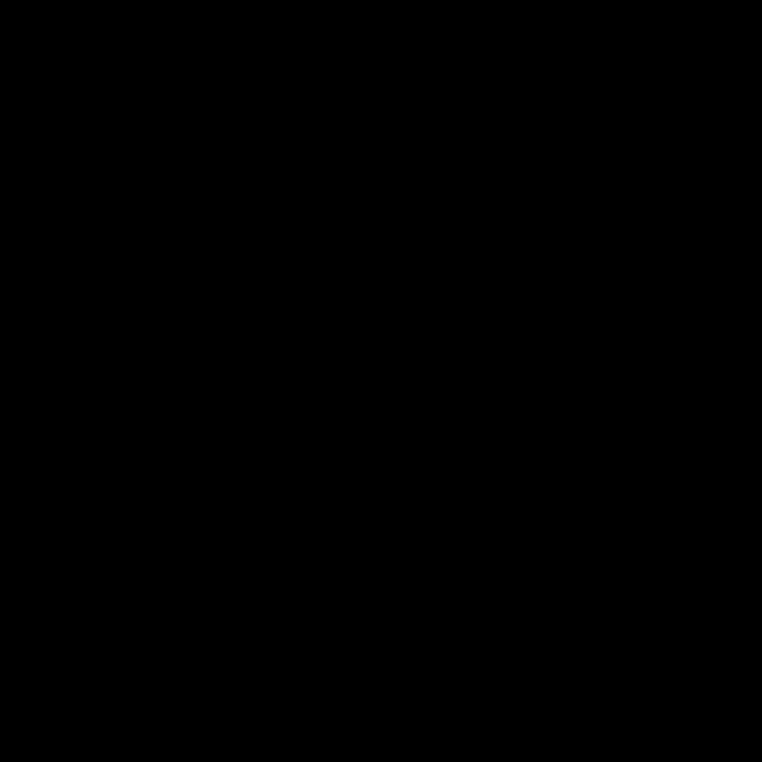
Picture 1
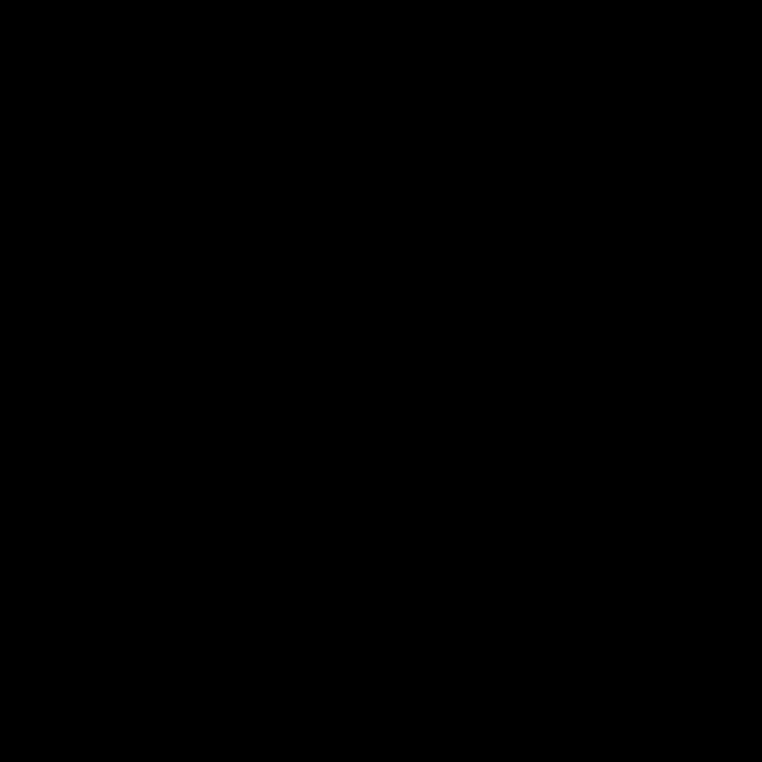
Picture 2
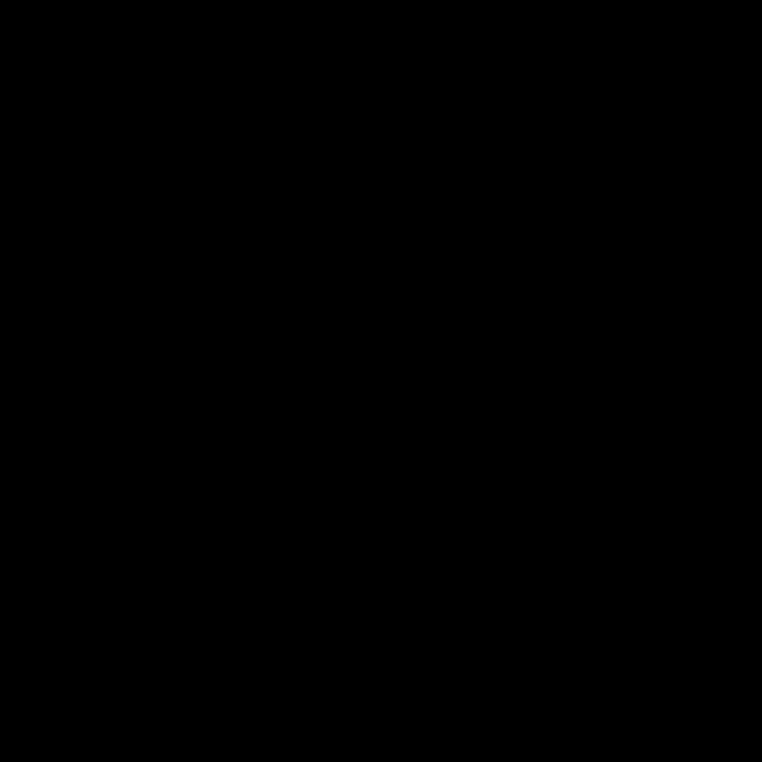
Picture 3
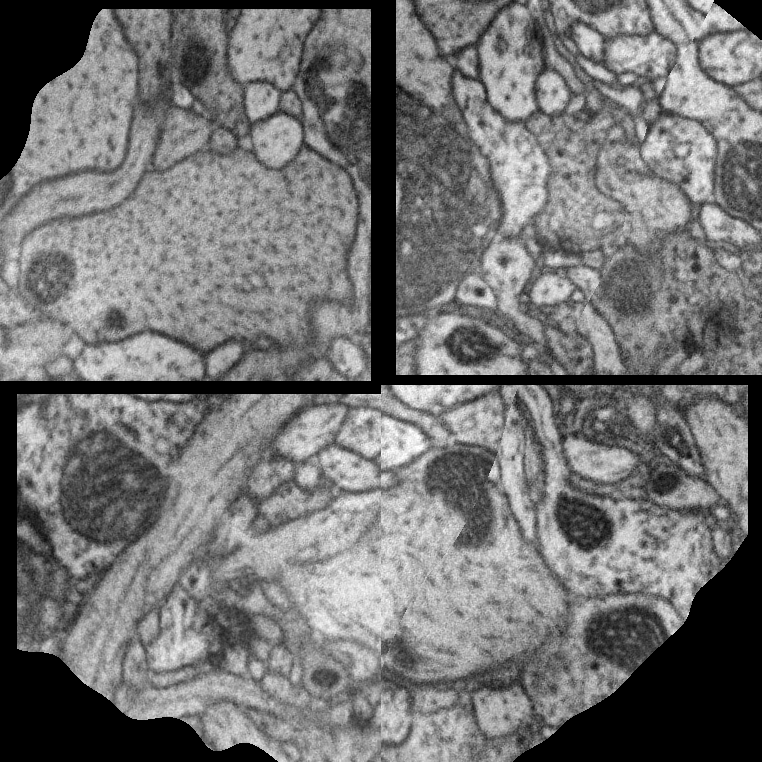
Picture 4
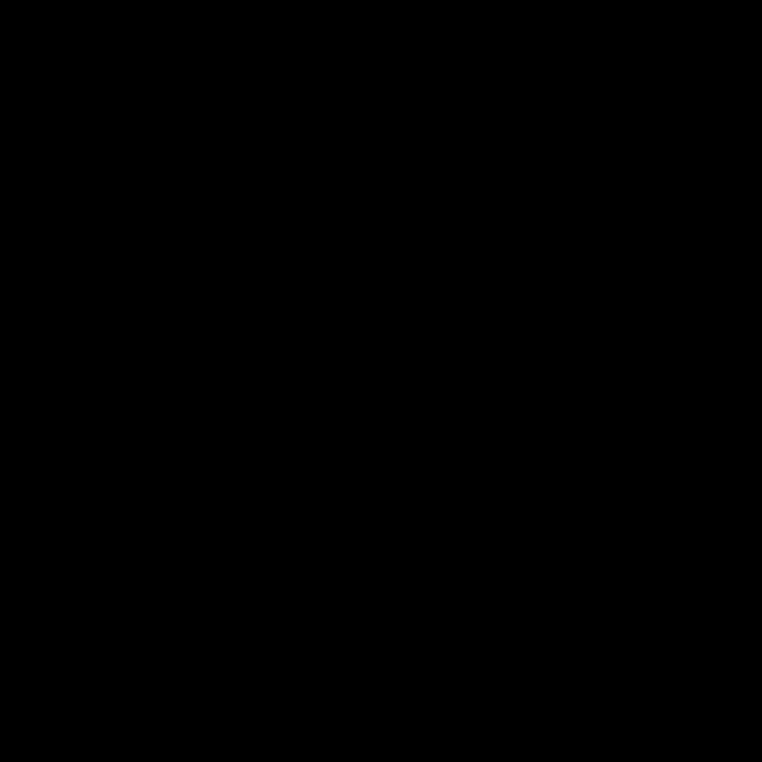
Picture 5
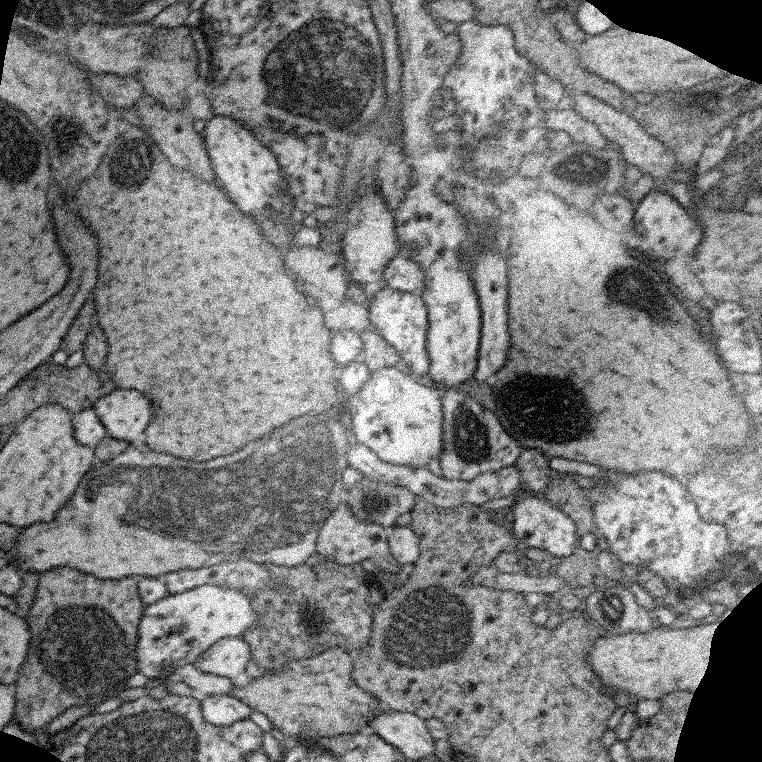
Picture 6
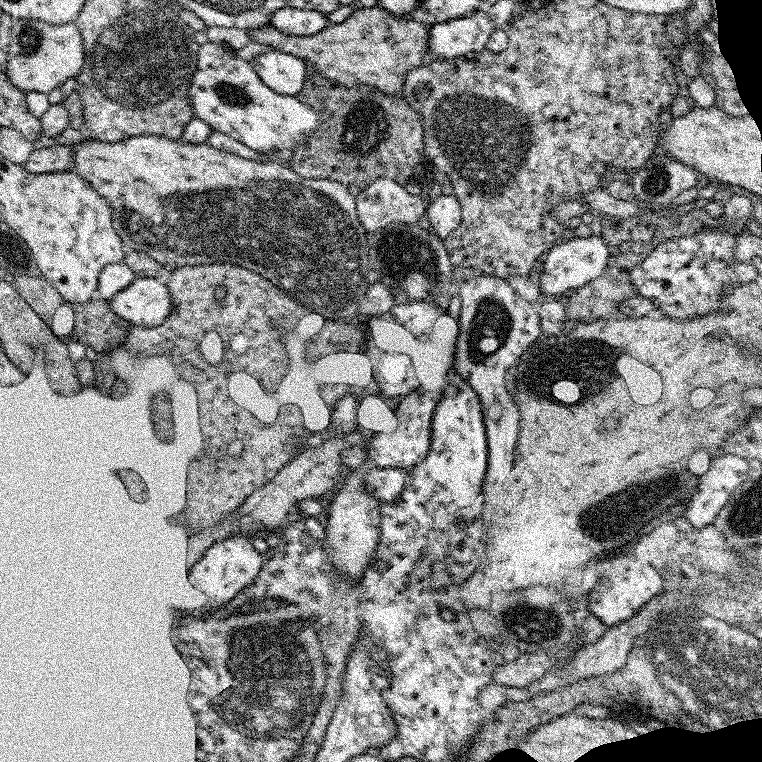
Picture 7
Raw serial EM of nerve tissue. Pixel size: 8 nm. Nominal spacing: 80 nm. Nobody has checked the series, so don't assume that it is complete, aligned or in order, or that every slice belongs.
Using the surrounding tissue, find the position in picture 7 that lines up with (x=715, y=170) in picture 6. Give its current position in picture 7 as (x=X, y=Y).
(x=663, y=651)

